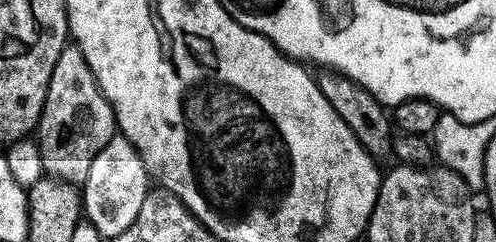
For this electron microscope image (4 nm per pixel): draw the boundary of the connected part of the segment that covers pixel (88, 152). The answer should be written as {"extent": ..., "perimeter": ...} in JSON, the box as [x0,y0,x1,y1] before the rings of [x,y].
{"extent":[37,44,116,184],"perimeter":[[[68,44],[53,70],[53,80],[49,82],[45,108],[37,127],[44,171],[50,177],[72,184],[83,183],[101,148],[105,148],[116,134],[115,113],[97,84],[97,76],[93,76],[93,68],[89,68],[89,60],[85,60],[85,52],[81,52],[79,46]]]}

